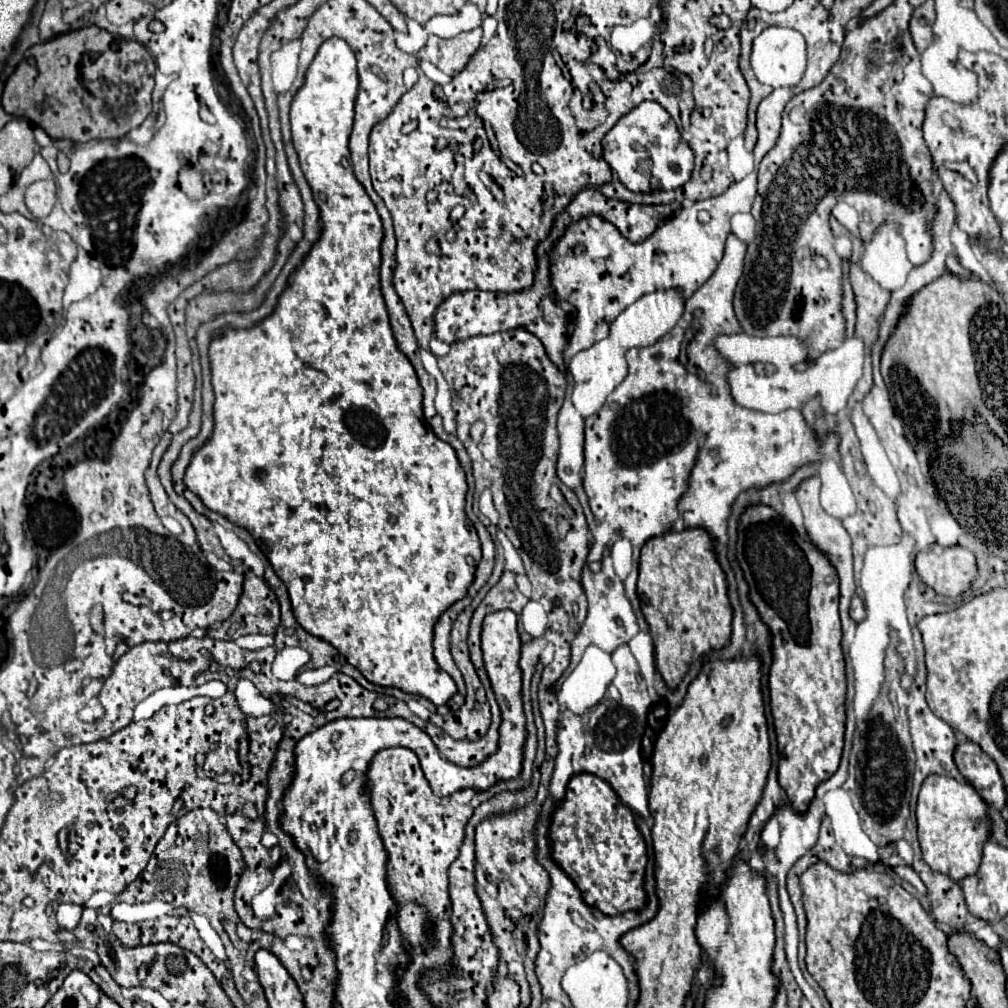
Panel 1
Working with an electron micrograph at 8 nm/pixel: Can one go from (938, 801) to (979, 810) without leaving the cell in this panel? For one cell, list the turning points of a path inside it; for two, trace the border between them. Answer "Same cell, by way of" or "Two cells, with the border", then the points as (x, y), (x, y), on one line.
Same cell, by way of (941, 806)

